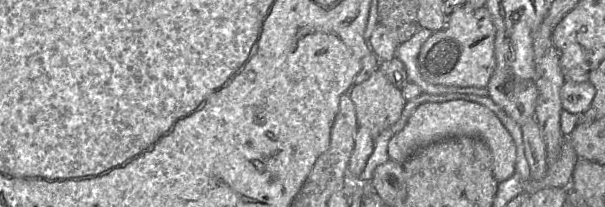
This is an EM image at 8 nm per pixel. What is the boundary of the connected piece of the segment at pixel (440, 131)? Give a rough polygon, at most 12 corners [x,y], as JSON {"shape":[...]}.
{"shape":[[462,99],[419,105],[390,139],[402,165],[425,146],[480,138],[498,183],[516,145],[489,108]]}

